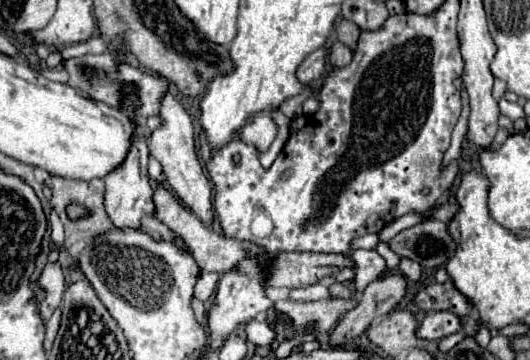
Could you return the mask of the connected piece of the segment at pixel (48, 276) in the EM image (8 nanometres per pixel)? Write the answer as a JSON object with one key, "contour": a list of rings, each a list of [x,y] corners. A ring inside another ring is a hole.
{"contour":[[[46,264],[38,284],[46,290],[46,298],[40,302],[40,314],[44,320],[48,320],[52,316],[52,312],[60,306],[64,290],[66,290],[66,282],[64,282],[64,274],[60,270],[60,264]]]}

